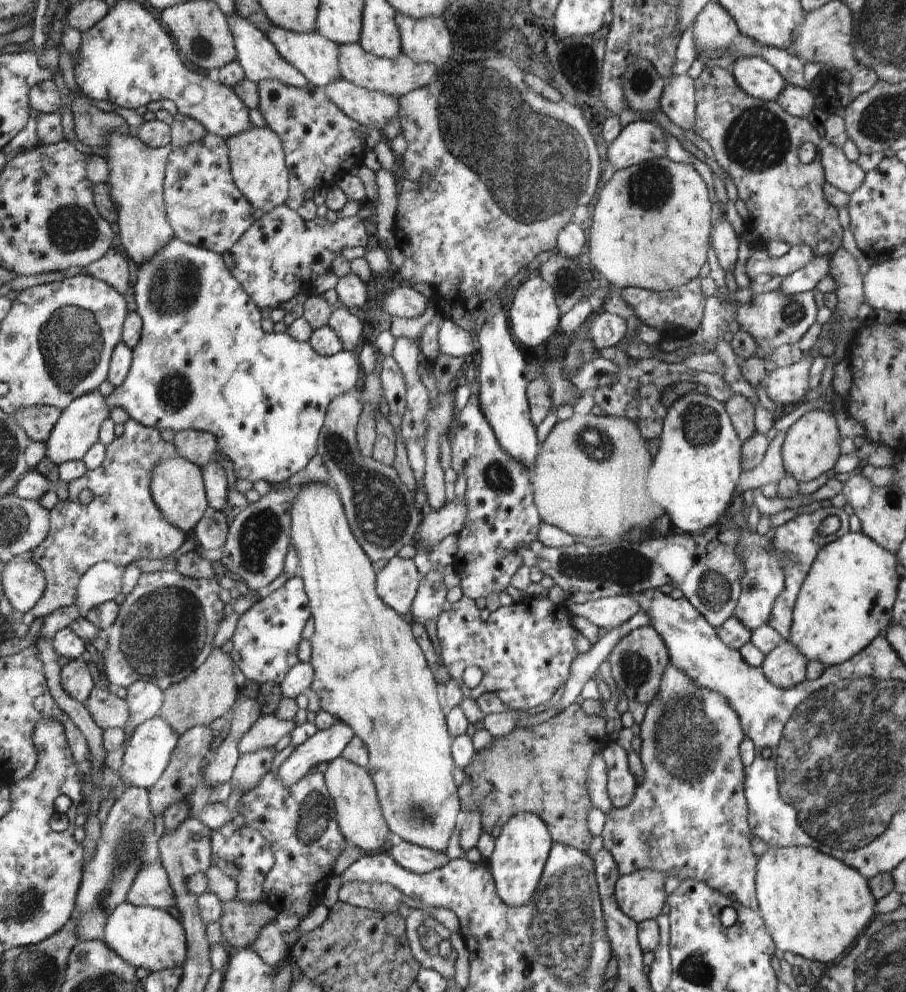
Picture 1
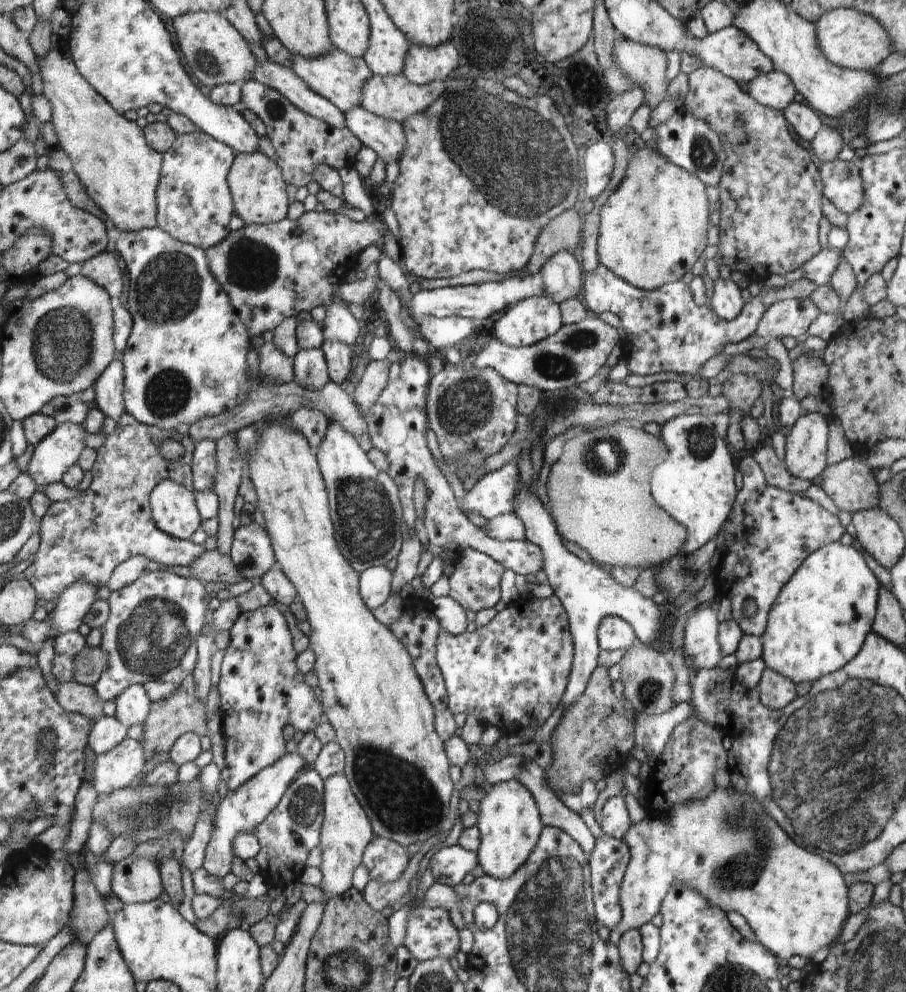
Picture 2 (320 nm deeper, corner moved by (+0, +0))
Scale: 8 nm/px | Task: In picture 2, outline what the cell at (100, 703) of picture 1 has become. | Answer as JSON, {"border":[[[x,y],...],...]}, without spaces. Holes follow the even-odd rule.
{"border":[[[72,680],[67,683],[58,683],[53,694],[66,714],[82,715],[86,720],[105,716],[104,702],[99,700],[93,686],[82,685]]]}

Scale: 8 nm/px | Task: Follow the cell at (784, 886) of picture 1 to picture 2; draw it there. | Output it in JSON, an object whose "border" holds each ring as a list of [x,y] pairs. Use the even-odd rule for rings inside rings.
{"border":[[[733,785],[716,786],[707,797],[672,805],[666,817],[647,817],[631,823],[624,841],[631,857],[619,888],[622,918],[609,935],[614,948],[624,932],[650,923],[659,913],[661,902],[671,885],[687,885],[690,890],[701,894],[708,904],[717,906],[724,913],[733,911],[741,914],[754,931],[757,942],[777,957],[782,965],[792,955],[799,954],[811,960],[818,950],[828,950],[832,944],[837,944],[839,934],[850,916],[849,890],[838,868],[828,859],[822,858],[822,855],[807,851],[792,840],[767,814],[762,804],[747,792],[736,790]],[[734,872],[742,872],[746,880],[734,882]]]}

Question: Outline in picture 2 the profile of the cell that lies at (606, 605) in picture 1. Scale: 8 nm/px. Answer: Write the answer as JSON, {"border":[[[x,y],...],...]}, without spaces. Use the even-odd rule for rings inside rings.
{"border":[[[608,615],[597,630],[598,650],[627,650],[634,646],[636,636],[628,621]]]}

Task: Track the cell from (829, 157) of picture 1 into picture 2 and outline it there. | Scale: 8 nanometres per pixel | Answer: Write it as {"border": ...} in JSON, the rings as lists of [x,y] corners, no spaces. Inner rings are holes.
{"border":[[[839,158],[822,163],[819,171],[823,196],[846,216],[856,212],[864,202],[865,190],[860,171],[853,161],[841,161]]]}

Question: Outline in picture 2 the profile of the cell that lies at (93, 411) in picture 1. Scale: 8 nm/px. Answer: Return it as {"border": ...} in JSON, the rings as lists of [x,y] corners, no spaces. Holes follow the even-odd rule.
{"border":[[[60,423],[35,446],[25,472],[30,475],[38,491],[63,480],[66,472],[80,460],[87,436],[83,425]]]}

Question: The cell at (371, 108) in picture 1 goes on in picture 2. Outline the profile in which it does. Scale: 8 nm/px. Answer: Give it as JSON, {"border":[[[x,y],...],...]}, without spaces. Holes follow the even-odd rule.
{"border":[[[362,106],[346,112],[345,121],[347,129],[386,164],[398,162],[406,154],[408,138],[402,123],[379,117]]]}

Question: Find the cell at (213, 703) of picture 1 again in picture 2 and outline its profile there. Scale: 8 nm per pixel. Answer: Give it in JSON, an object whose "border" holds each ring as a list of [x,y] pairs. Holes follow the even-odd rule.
{"border":[[[190,677],[190,682],[181,682],[181,685],[167,699],[152,702],[150,714],[146,717],[144,732],[140,742],[144,747],[145,760],[150,760],[155,754],[168,754],[171,751],[178,737],[184,733],[191,732],[199,737],[208,735],[206,728],[206,712],[204,705],[197,697],[196,683],[194,677]]]}

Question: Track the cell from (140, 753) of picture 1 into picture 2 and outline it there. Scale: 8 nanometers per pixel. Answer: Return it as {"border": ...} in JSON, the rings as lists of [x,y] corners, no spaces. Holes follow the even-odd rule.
{"border":[[[129,736],[108,752],[95,755],[89,786],[99,794],[110,794],[132,784],[146,763],[144,747]]]}

